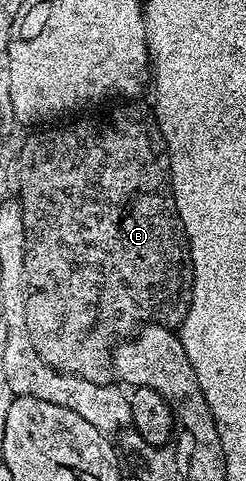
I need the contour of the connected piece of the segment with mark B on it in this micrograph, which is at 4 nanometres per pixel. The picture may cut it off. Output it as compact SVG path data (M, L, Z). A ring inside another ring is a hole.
M117 101L97 109L102 111L94 110L92 113L82 114L77 117L82 119L77 119L74 123L37 131L34 135L26 137L25 144L21 147L21 156L17 159L17 179L21 182L19 198L25 226L23 286L27 309L27 333L31 337L31 345L35 345L44 363L49 363L57 371L68 371L69 374L78 375L81 379L92 383L107 383L114 378L113 353L119 337L128 336L138 325L153 324L170 329L180 328L182 321L187 317L187 309L193 296L193 262L189 252L189 238L185 235L173 200L173 185L169 177L169 146L166 145L157 124L154 108L141 102L145 101Z

